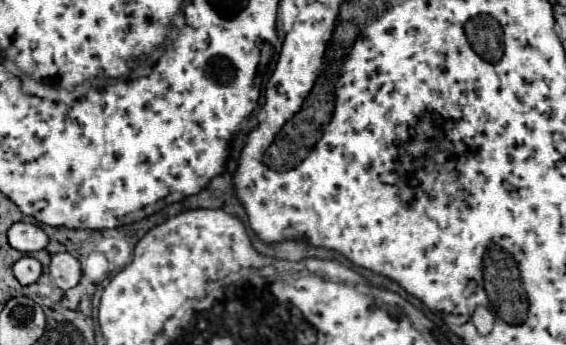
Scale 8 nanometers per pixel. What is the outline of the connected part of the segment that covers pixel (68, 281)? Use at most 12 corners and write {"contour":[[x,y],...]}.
{"contour":[[69,252],[49,264],[53,284],[73,288],[81,278],[79,260]]}

